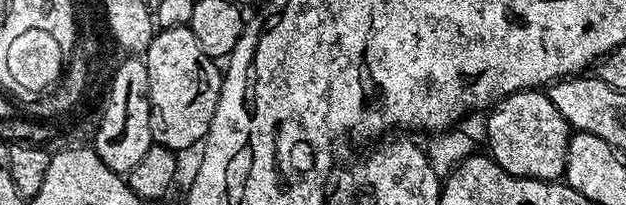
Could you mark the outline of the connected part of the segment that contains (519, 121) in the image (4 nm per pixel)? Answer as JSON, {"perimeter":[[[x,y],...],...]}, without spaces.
{"perimeter":[[[529,89],[507,95],[499,105],[491,108],[488,117],[487,150],[503,171],[519,179],[549,181],[559,180],[567,172],[570,128],[543,90]]]}

